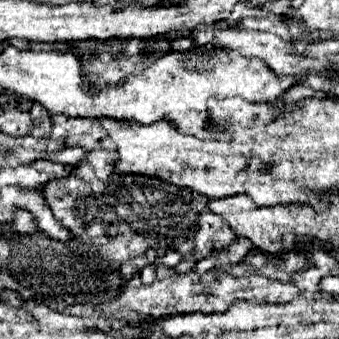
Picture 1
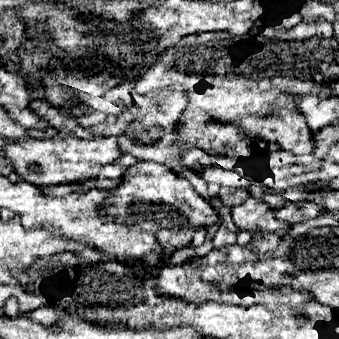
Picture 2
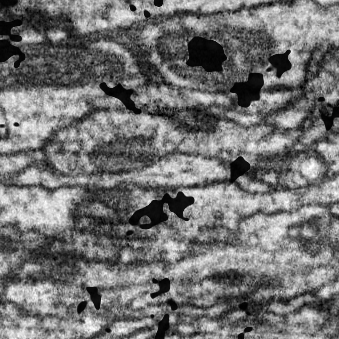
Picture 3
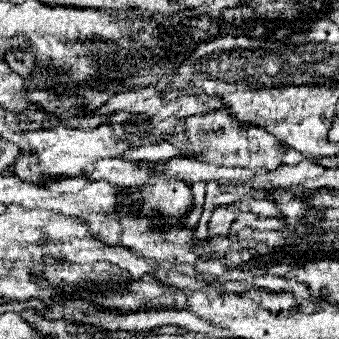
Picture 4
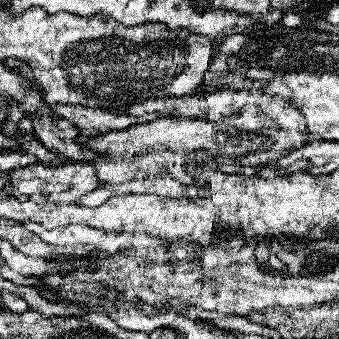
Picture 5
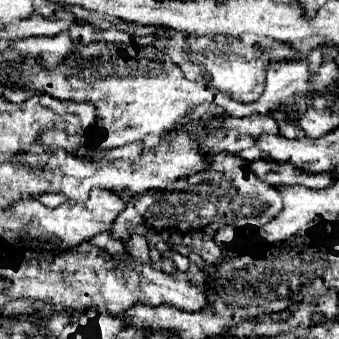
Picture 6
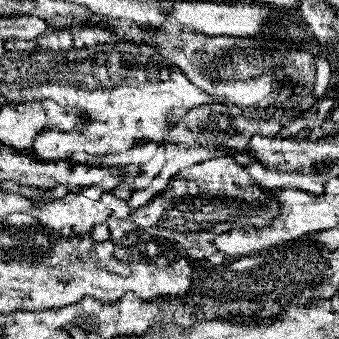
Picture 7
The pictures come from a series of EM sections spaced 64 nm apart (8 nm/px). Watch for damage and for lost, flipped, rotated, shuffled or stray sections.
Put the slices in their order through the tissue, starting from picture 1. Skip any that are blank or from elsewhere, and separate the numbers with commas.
1, 6, 7, 2, 4, 3, 5

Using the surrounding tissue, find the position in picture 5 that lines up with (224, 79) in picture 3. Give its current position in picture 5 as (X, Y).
(113, 93)

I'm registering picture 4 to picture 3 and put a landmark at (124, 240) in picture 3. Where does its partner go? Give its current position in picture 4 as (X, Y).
(214, 240)

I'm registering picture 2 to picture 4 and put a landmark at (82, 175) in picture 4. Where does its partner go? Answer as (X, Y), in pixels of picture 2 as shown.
(93, 182)

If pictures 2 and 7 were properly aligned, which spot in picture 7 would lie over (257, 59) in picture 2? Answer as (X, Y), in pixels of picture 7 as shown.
(78, 70)

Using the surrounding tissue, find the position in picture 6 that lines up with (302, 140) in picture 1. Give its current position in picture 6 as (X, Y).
(36, 140)

